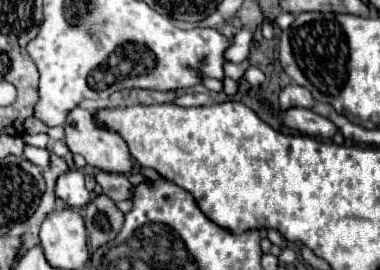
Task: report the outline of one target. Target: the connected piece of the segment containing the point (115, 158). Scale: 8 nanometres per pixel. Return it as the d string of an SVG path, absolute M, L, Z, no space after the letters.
M77 106L75 110L71 110L71 114L67 114L63 130L65 130L65 142L69 150L73 154L81 154L87 160L87 164L103 172L117 172L117 174L127 174L131 170L131 156L129 156L129 148L125 140L117 132L101 126L95 120L95 112L83 110Z

